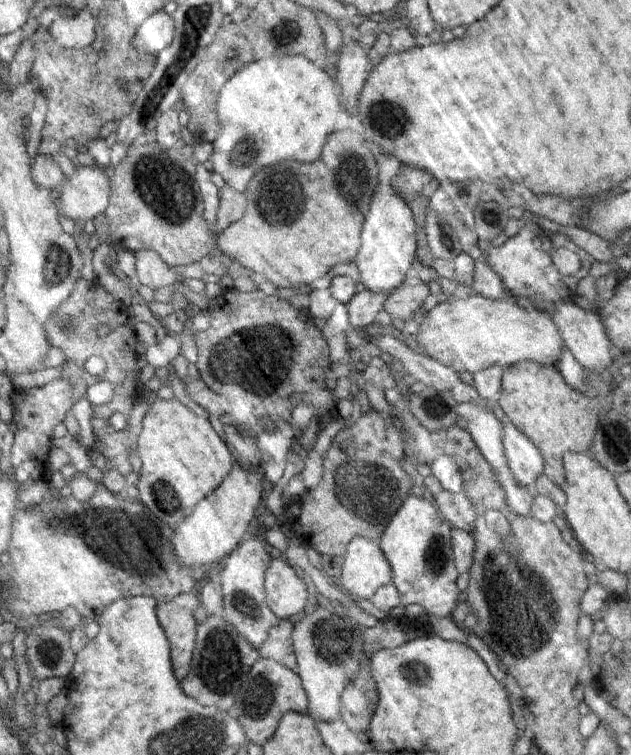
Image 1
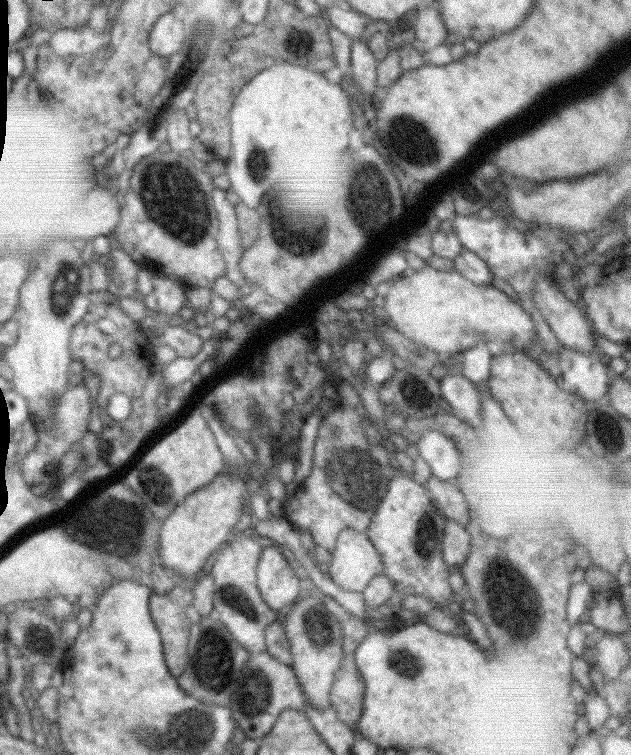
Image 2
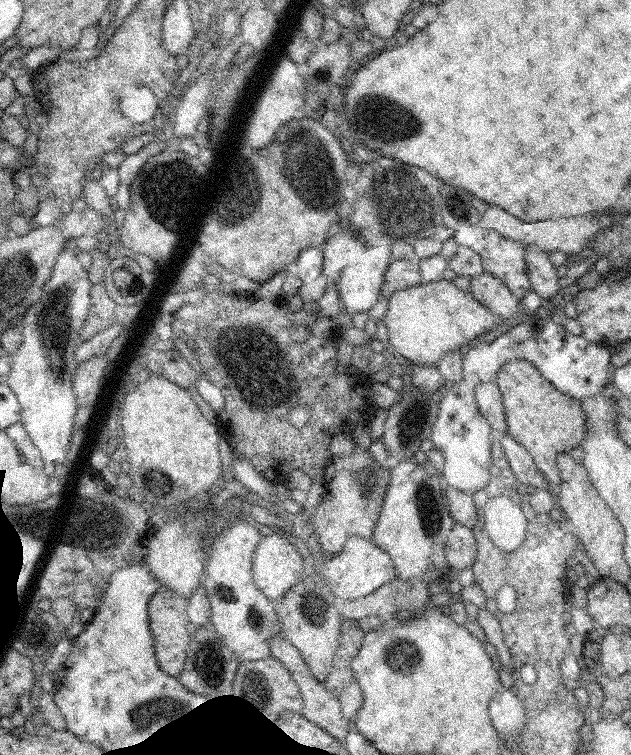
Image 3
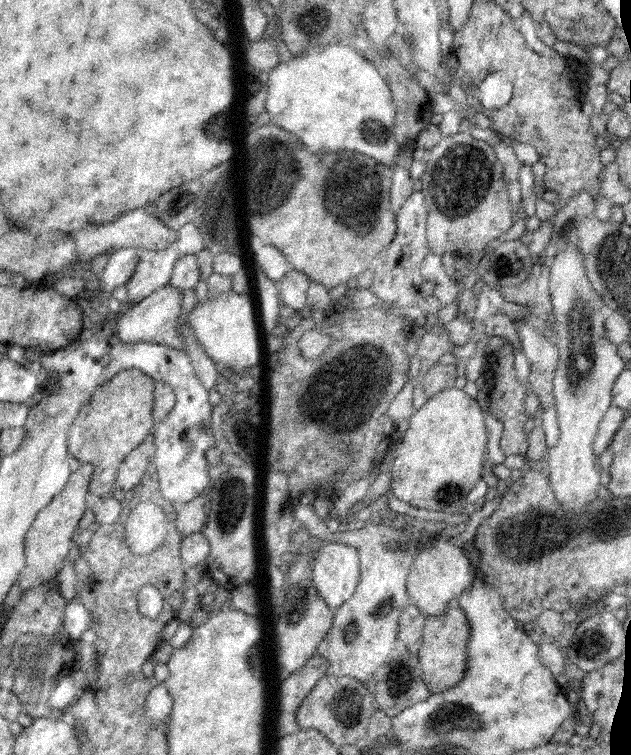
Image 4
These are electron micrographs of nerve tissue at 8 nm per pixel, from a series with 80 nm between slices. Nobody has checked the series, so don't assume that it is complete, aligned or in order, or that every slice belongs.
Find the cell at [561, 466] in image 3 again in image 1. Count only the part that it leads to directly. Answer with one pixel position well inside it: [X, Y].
[602, 522]

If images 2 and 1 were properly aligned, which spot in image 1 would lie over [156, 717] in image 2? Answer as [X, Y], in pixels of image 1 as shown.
[161, 723]

